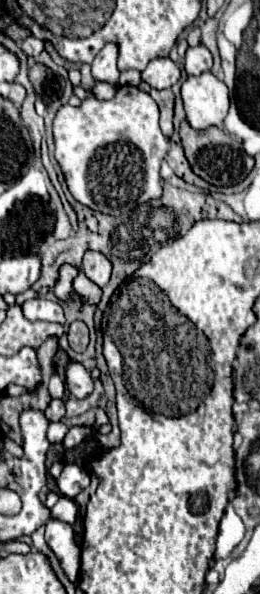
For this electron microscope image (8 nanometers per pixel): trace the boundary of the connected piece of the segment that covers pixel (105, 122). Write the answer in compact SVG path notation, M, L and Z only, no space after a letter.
M120 86L112 100L82 100L80 108L62 106L54 118L54 156L72 196L102 214L122 216L138 204L162 196L160 164L170 140L158 126L158 104L136 86Z

